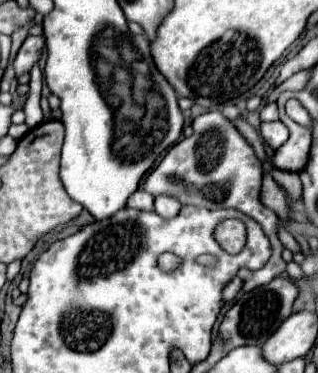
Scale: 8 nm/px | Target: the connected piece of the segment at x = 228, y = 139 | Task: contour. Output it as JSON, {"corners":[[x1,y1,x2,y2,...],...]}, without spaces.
{"corners":[[211,111,211,113,203,113,195,117,193,135,169,149,169,153,163,157,157,169,153,169,149,177,145,179,143,189,151,193,153,197,157,195,175,197,181,205,201,205,209,209,229,209,231,207,231,209,237,209,253,217,263,227,265,235,271,239,273,255,263,269,259,271,241,269,237,273,237,277,241,277,243,281,243,291,251,291,259,285,267,285,271,279,285,273,285,261,281,259,283,245,277,239,279,217,259,201,261,161,257,159,253,147,237,131,233,121,223,117,221,111]]}

